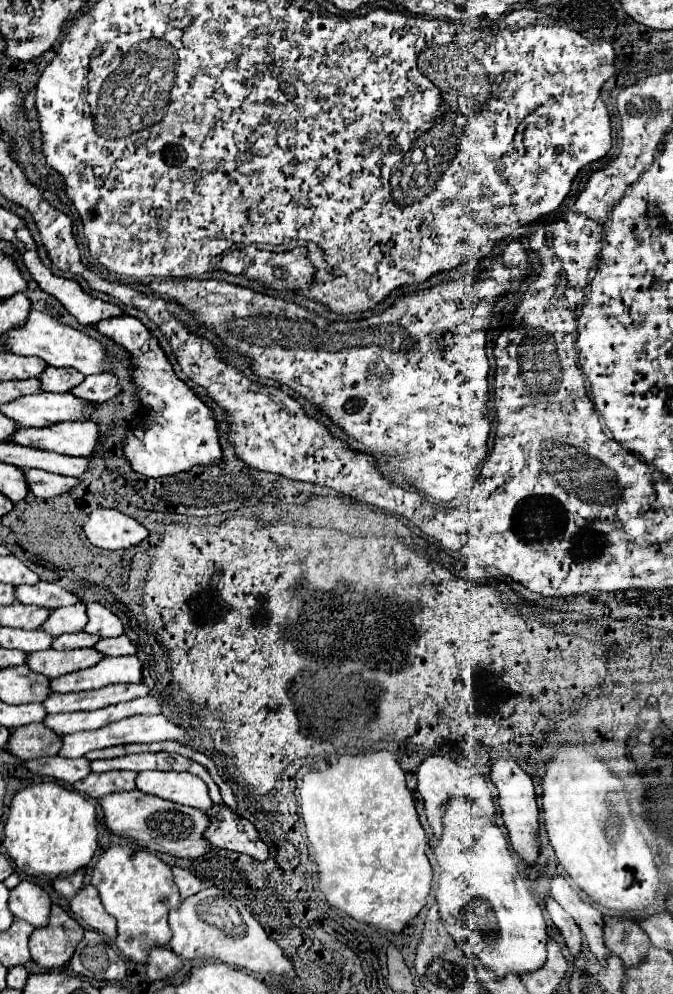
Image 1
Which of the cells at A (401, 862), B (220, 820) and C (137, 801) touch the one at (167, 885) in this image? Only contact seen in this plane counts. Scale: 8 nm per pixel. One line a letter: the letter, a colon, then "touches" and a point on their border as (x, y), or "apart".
A: apart
B: apart
C: touches (148, 850)

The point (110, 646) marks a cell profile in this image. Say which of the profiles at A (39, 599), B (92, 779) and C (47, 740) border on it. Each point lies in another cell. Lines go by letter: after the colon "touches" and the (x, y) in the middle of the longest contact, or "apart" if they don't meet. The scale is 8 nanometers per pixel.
A: apart
B: apart
C: apart

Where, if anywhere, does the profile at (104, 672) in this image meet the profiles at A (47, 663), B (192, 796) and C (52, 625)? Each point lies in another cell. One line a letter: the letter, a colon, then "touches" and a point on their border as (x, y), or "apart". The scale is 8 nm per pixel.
A: touches (78, 669)
B: apart
C: apart

